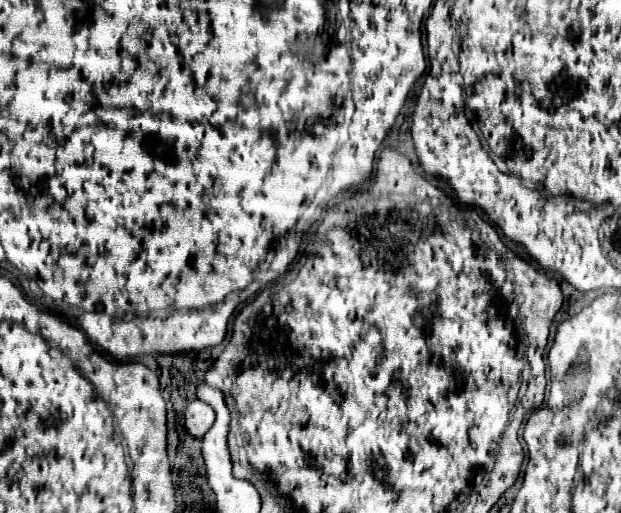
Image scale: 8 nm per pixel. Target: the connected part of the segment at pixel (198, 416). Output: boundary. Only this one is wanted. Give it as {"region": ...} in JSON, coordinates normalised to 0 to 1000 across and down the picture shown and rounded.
{"region":[[[311,782],[301,789],[298,797],[298,836],[314,848],[314,852],[327,852],[333,844],[333,836],[340,836],[346,821],[346,801],[327,786],[327,782]]]}

